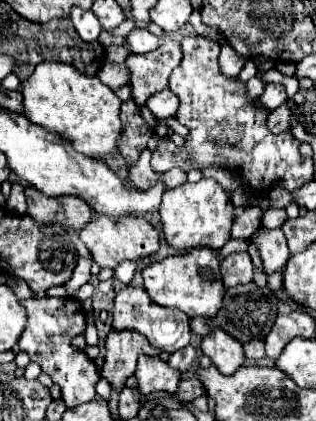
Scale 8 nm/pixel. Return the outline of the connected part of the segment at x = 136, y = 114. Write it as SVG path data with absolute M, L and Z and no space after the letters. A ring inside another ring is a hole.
M127 99L121 105L121 121L123 121L123 137L121 137L121 155L127 161L127 167L133 167L139 161L141 151L147 147L147 141L153 135L153 127L141 117L139 107Z

